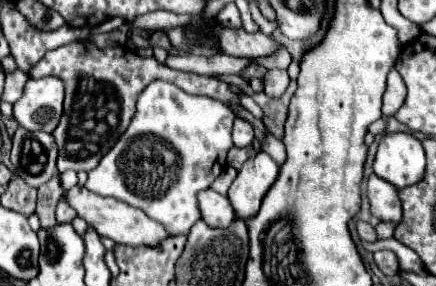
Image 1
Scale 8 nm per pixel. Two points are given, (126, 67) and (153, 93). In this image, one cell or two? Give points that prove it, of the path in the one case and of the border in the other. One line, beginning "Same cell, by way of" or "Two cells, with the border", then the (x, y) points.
Two cells, with the border (104, 156), (128, 129), (136, 113), (138, 96), (154, 80), (167, 80), (188, 94), (215, 98), (217, 101), (227, 104)

